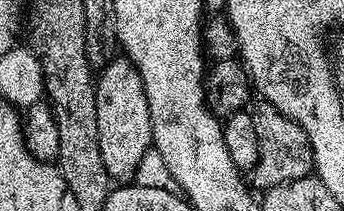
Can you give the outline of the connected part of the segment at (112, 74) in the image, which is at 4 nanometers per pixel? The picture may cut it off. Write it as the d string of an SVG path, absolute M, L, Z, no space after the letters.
M115 56L108 64L100 67L95 85L99 156L103 156L103 168L107 168L110 179L132 179L139 168L139 162L153 146L153 125L143 80L128 58Z

